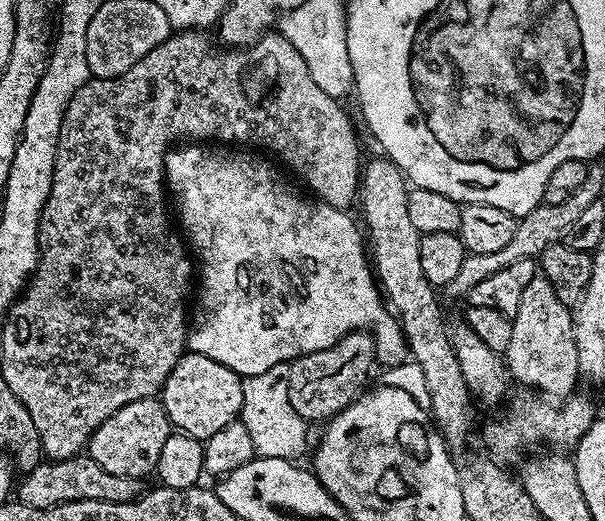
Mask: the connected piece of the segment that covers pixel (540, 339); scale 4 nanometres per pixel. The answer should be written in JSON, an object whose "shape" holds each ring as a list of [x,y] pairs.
{"shape":[[[541,274],[534,275],[532,282],[528,282],[520,298],[520,306],[516,306],[516,314],[512,318],[512,342],[508,342],[504,359],[511,377],[517,383],[519,380],[526,390],[533,390],[554,402],[561,402],[571,395],[575,391],[574,383],[580,380],[571,309],[564,302],[560,302],[560,298],[556,298],[556,290],[552,290],[552,282],[548,282]]]}

